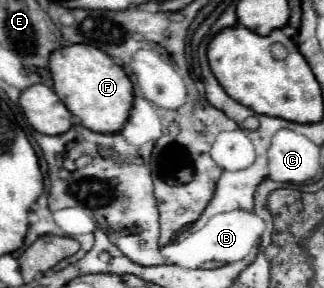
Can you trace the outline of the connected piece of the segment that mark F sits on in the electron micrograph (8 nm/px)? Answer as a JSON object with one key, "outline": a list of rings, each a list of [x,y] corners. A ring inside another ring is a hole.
{"outline":[[[88,44],[60,48],[50,56],[50,72],[54,80],[54,92],[82,126],[102,134],[116,134],[122,130],[134,100],[132,82],[106,52],[100,52]]]}

